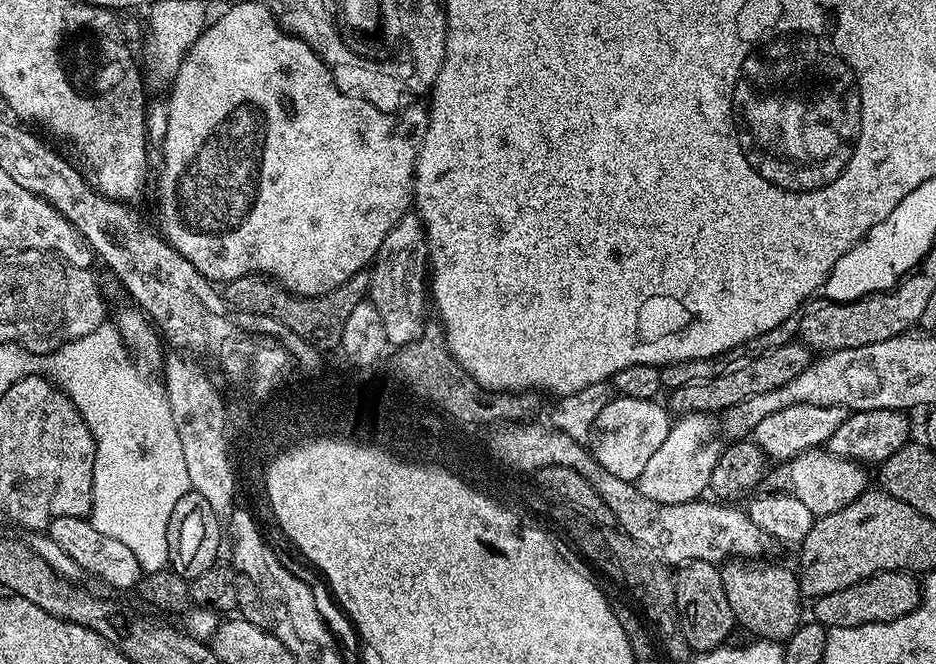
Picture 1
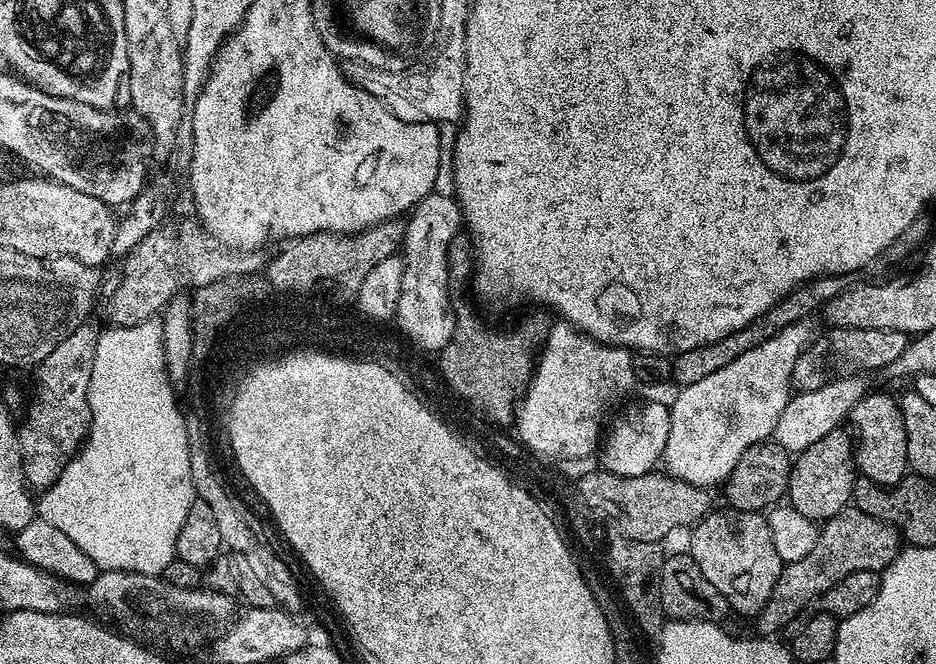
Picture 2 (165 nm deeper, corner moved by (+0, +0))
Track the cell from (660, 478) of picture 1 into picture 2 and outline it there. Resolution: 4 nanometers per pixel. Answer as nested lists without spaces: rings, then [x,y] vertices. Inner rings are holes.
[[[799,320],[786,330],[778,330],[774,338],[766,338],[762,346],[738,354],[734,362],[714,370],[707,378],[677,391],[676,401],[671,401],[670,438],[662,457],[663,467],[669,476],[690,482],[709,490],[723,485],[728,475],[738,466],[738,458],[775,433],[778,418],[786,410],[786,402],[794,395],[792,371],[794,362],[812,343],[814,331],[808,320]]]

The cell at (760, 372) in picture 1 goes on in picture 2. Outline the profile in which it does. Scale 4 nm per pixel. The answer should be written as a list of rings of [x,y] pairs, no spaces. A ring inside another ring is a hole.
[[[829,327],[815,337],[812,343],[804,349],[803,354],[794,362],[792,371],[792,387],[796,392],[818,390],[818,386],[826,386],[831,380],[843,376],[858,376],[873,374],[886,370],[894,358],[899,358],[906,350],[910,339],[909,333],[898,330],[854,330],[853,328]]]

